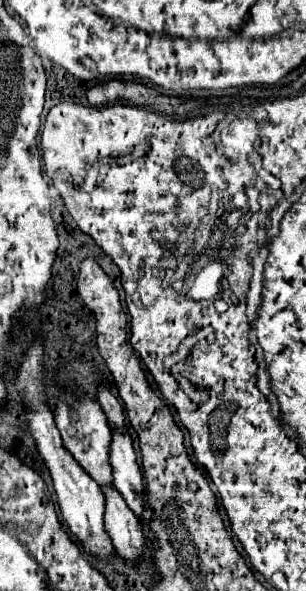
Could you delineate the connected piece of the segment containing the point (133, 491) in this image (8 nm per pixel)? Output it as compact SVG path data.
M113 432L113 444L111 444L113 478L115 478L115 488L121 492L125 504L135 512L139 520L143 520L145 486L131 442L133 440L129 434Z

